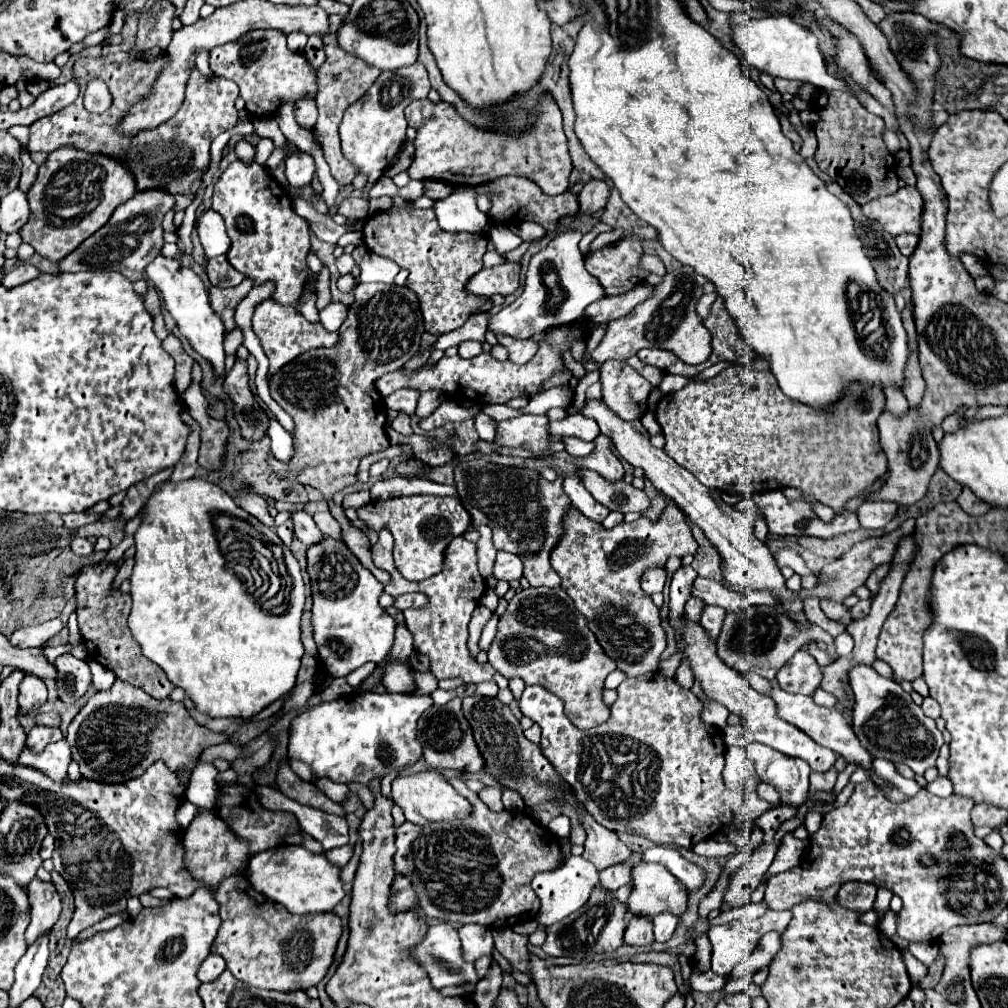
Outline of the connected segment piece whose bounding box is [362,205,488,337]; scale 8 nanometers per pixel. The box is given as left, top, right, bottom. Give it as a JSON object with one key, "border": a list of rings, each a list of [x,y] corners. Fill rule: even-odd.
{"border":[[[392,205],[388,211],[370,215],[364,223],[362,235],[370,251],[390,257],[410,271],[406,285],[418,295],[428,333],[438,337],[462,327],[472,311],[486,303],[486,299],[468,295],[464,289],[468,279],[482,269],[482,255],[488,243],[482,233],[448,233],[440,229],[432,209],[396,209]]]}

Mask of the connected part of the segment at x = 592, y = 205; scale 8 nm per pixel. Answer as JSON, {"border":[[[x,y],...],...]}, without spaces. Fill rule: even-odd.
{"border":[[[590,179],[582,191],[578,193],[578,201],[580,201],[580,211],[590,215],[594,211],[600,211],[606,201],[610,197],[610,187],[606,181],[600,181],[600,179]]]}

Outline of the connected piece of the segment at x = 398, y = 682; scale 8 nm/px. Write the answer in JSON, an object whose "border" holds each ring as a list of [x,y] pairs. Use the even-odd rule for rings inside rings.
{"border":[[[324,539],[322,543],[308,549],[308,573],[312,579],[312,623],[314,623],[314,641],[320,651],[322,665],[330,671],[332,677],[346,677],[360,665],[372,661],[382,667],[380,683],[388,693],[412,695],[416,691],[414,669],[408,661],[392,661],[390,651],[394,645],[394,627],[396,621],[378,605],[378,597],[384,591],[384,585],[352,555],[344,541]]]}

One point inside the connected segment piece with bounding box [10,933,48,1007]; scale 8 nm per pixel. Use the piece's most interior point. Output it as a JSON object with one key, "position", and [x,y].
{"position":[29,970]}

